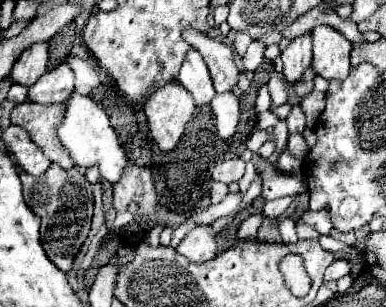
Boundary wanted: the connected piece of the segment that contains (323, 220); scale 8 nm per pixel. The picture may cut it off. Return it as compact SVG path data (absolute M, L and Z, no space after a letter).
M305 211L305 213L301 213L299 221L311 225L311 227L317 229L321 235L329 235L329 231L333 229L327 211Z

